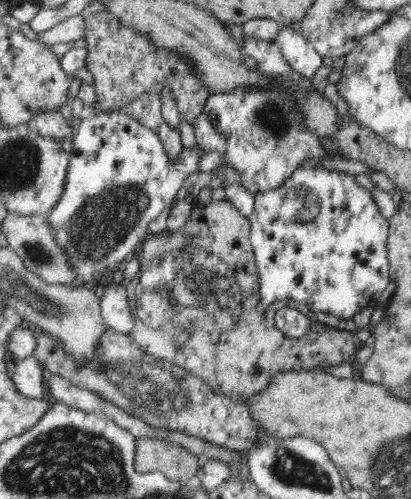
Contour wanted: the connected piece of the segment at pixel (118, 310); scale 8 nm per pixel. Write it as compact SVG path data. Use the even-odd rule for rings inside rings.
M109 286L99 299L101 316L107 327L130 334L135 326L126 286Z

